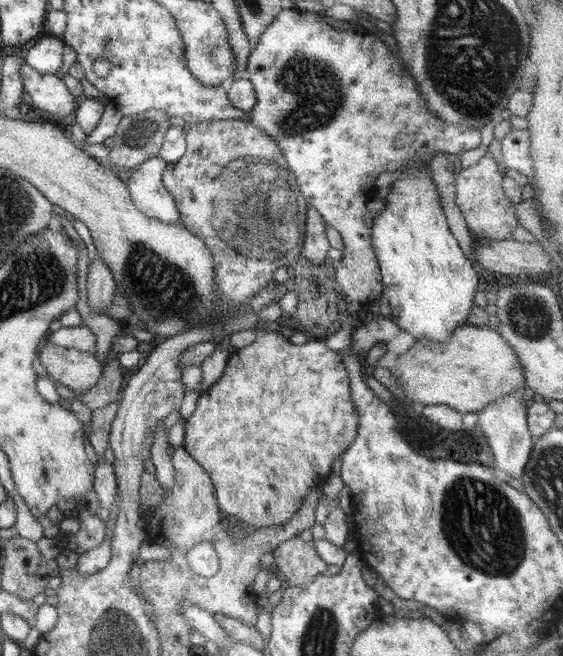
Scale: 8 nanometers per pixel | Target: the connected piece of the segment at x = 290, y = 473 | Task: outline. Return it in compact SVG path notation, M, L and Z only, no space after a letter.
M275 328L261 331L260 335L245 348L238 349L229 356L221 379L207 388L199 396L196 411L185 422L185 441L183 447L190 456L204 467L214 484L217 505L222 514L229 519L253 524L257 528L272 527L288 522L302 506L303 498L319 484L323 484L331 473L332 464L350 446L357 435L358 411L350 398L348 371L342 363L342 354L328 349L324 340L314 340L302 345L292 344L291 340L279 334Z

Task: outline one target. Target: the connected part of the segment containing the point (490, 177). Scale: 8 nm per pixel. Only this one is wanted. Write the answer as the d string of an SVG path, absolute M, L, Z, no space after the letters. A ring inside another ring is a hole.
M487 152L476 164L455 174L456 204L464 215L468 228L476 238L482 240L506 240L520 226L516 217L514 202L511 202L502 189L502 174L498 163Z

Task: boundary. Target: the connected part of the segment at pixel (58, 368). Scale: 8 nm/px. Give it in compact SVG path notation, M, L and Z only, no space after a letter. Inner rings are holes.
M48 340L38 346L38 358L48 376L83 396L102 378L105 362L86 352L58 347Z

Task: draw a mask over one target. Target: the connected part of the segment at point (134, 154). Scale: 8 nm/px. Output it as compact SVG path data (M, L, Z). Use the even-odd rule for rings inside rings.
M148 109L134 116L123 117L114 136L115 145L110 147L106 160L126 170L136 168L150 157L156 157L164 142L166 131L171 127L169 122L169 116L160 109Z

